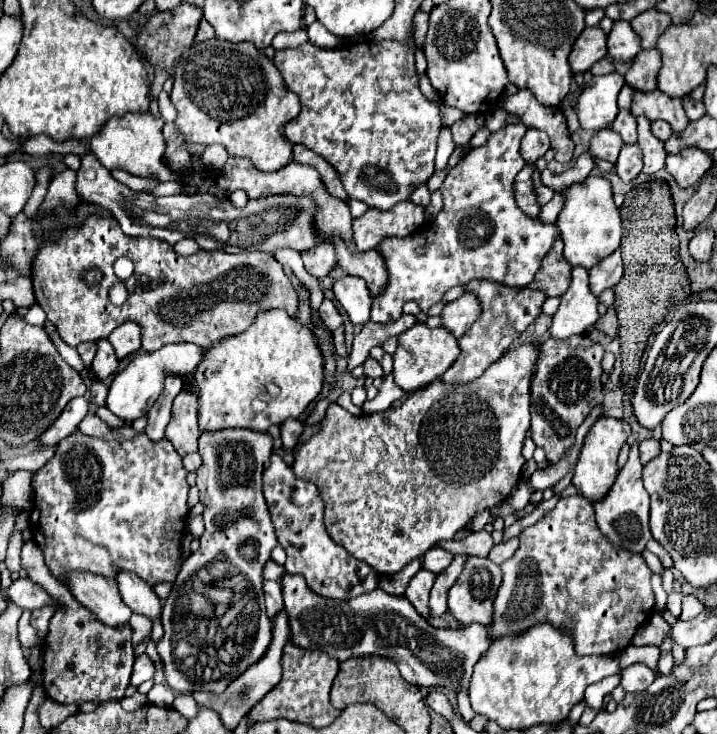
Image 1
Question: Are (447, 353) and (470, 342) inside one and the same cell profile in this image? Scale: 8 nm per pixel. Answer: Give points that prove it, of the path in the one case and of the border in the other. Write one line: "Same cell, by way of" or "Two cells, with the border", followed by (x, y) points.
Two cells, with the border (442, 379), (443, 374), (447, 372), (447, 370), (455, 363), (455, 360), (457, 360), (457, 358), (461, 355), (461, 347), (459, 346), (458, 339)

